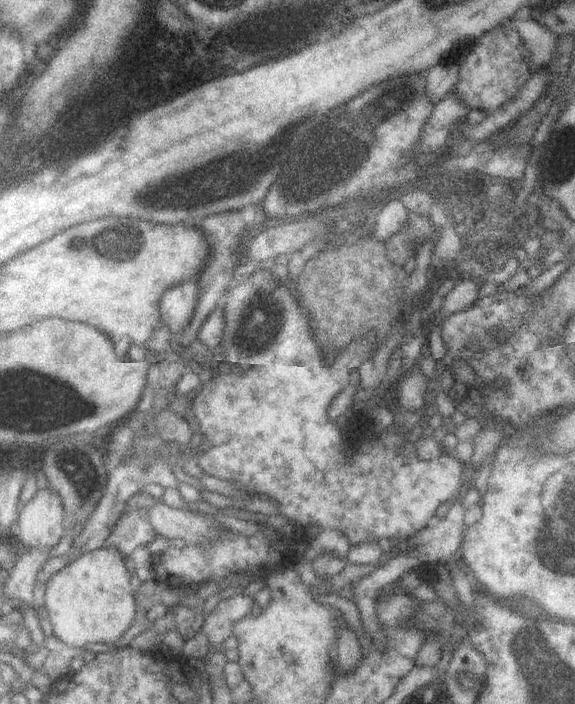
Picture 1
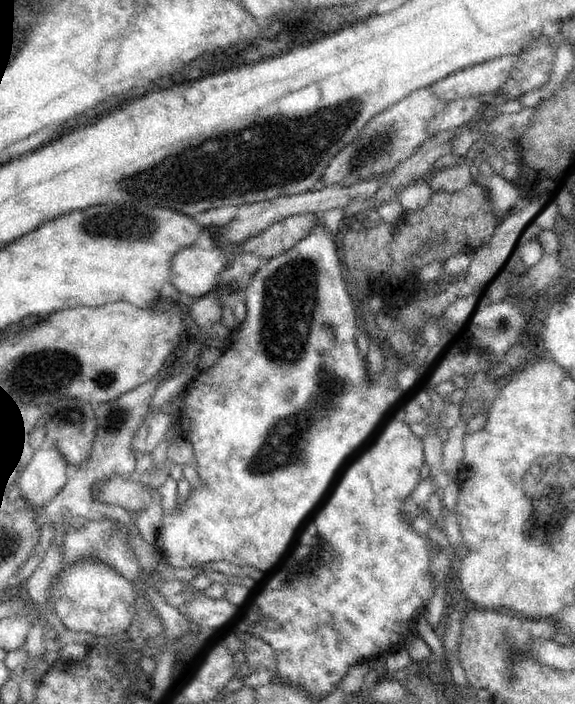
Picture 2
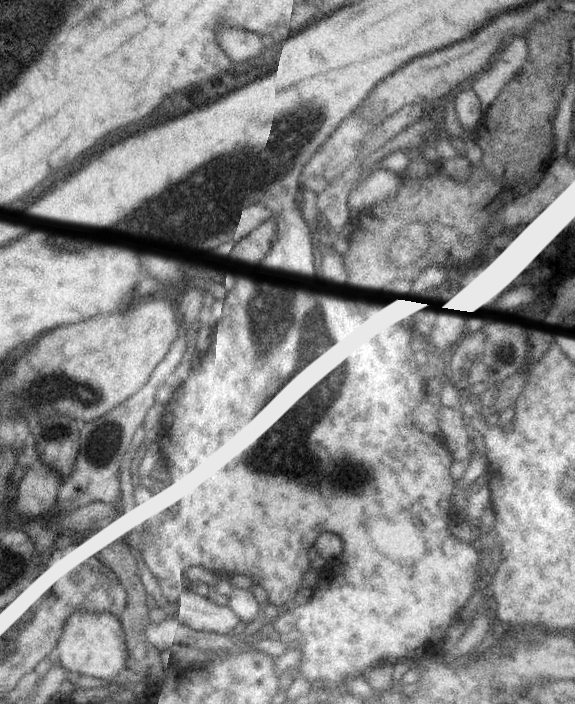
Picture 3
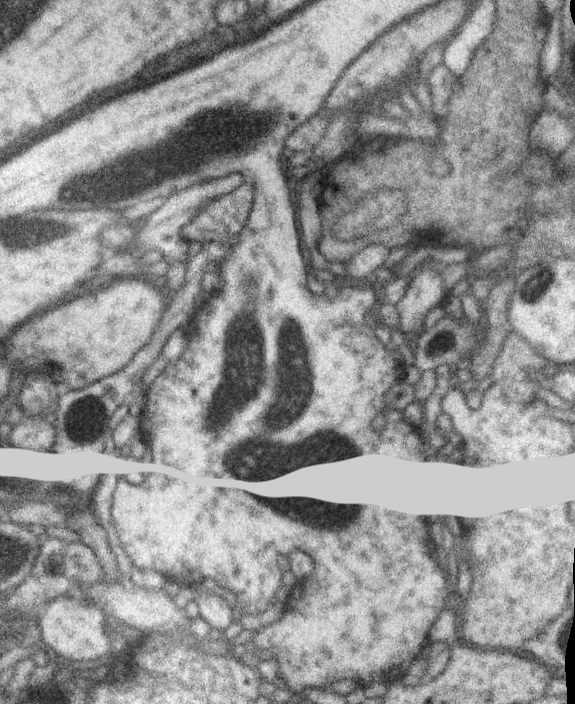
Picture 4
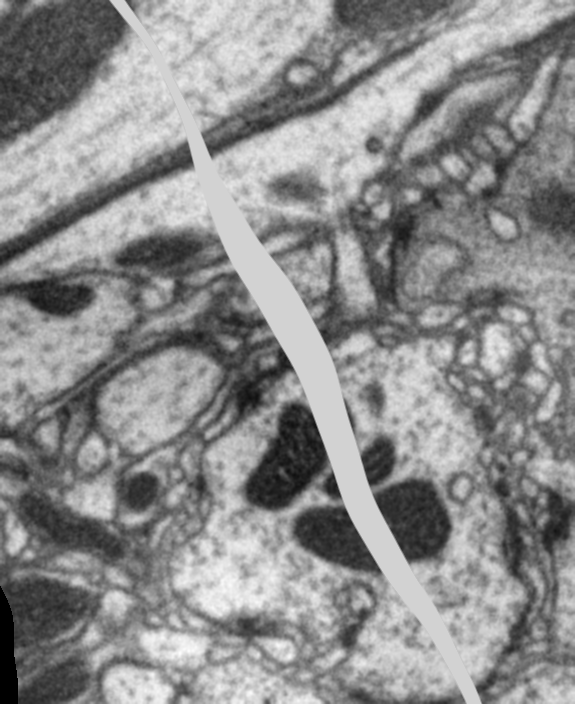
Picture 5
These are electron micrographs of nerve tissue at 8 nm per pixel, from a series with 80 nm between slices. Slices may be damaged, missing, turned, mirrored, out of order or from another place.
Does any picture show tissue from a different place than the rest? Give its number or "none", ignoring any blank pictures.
none

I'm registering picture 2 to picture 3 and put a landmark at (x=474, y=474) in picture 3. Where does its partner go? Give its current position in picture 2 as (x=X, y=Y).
(x=449, y=468)

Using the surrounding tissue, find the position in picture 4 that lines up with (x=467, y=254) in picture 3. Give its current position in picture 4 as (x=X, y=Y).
(x=447, y=223)

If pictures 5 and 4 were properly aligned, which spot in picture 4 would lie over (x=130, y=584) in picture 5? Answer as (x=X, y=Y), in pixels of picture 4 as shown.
(x=76, y=532)

